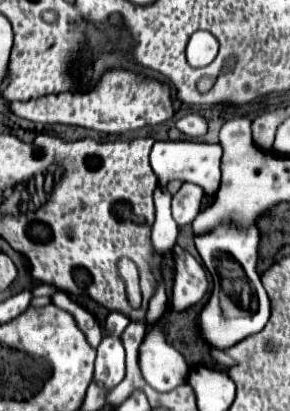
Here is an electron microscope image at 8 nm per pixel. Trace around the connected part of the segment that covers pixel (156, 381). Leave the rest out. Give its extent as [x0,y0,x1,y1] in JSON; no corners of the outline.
[140,327,190,393]

